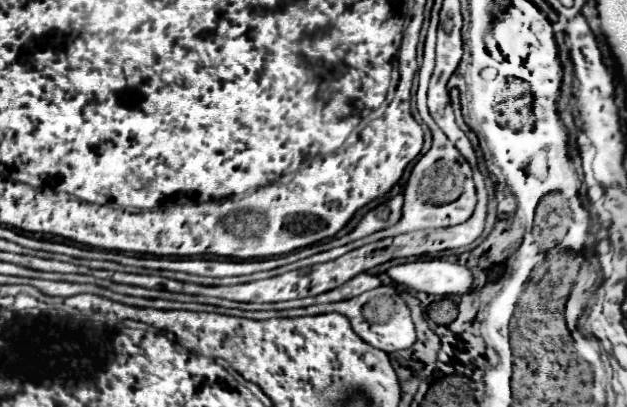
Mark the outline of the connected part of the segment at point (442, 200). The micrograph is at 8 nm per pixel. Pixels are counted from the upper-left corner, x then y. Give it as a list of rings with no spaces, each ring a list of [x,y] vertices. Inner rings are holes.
[[[427,36],[425,40],[425,52],[423,52],[423,64],[419,68],[419,90],[417,90],[417,108],[419,108],[419,114],[423,118],[423,122],[431,128],[433,132],[433,146],[429,148],[429,152],[425,156],[421,156],[421,160],[413,166],[411,170],[411,176],[407,180],[407,186],[405,186],[405,204],[403,204],[403,214],[401,214],[401,220],[391,226],[391,228],[385,228],[385,230],[379,230],[371,236],[365,236],[361,240],[355,240],[355,242],[349,242],[345,246],[337,246],[337,248],[331,248],[331,250],[325,250],[325,252],[319,252],[319,254],[313,254],[309,258],[299,260],[297,262],[281,266],[272,270],[253,273],[251,275],[236,276],[236,277],[223,277],[223,278],[212,278],[206,276],[192,275],[184,272],[175,272],[169,270],[150,270],[145,268],[134,268],[132,266],[125,266],[113,261],[101,261],[101,260],[88,260],[88,259],[77,259],[66,255],[58,255],[58,260],[64,262],[71,262],[76,265],[83,265],[91,269],[105,269],[112,271],[128,272],[128,273],[139,273],[139,274],[153,274],[167,277],[170,279],[178,280],[181,282],[189,282],[200,285],[237,285],[243,284],[255,280],[265,279],[277,276],[279,274],[306,268],[317,264],[317,262],[327,262],[327,260],[333,260],[333,258],[339,258],[341,254],[353,250],[353,248],[359,248],[363,244],[369,244],[369,242],[375,242],[375,240],[381,240],[381,238],[387,238],[387,236],[397,236],[397,234],[403,234],[403,232],[411,232],[411,230],[425,230],[425,228],[441,228],[441,226],[455,226],[455,224],[461,224],[465,222],[471,214],[473,214],[473,208],[475,208],[475,186],[473,186],[473,178],[471,178],[471,168],[467,164],[467,160],[459,154],[459,150],[447,140],[447,136],[441,132],[441,128],[433,122],[433,118],[429,116],[429,110],[427,110],[427,84],[429,84],[429,78],[433,74],[433,66],[435,66],[435,46],[431,46],[431,38]],[[449,204],[449,212],[431,212],[439,206],[445,206]]]

